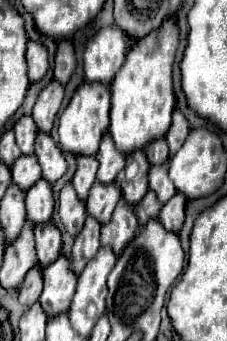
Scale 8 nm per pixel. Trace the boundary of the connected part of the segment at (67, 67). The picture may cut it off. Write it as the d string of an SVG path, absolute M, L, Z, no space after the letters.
M60 40L58 42L58 50L56 50L56 60L54 60L54 78L62 84L66 84L72 76L76 68L76 56L74 56L74 48L68 40Z

